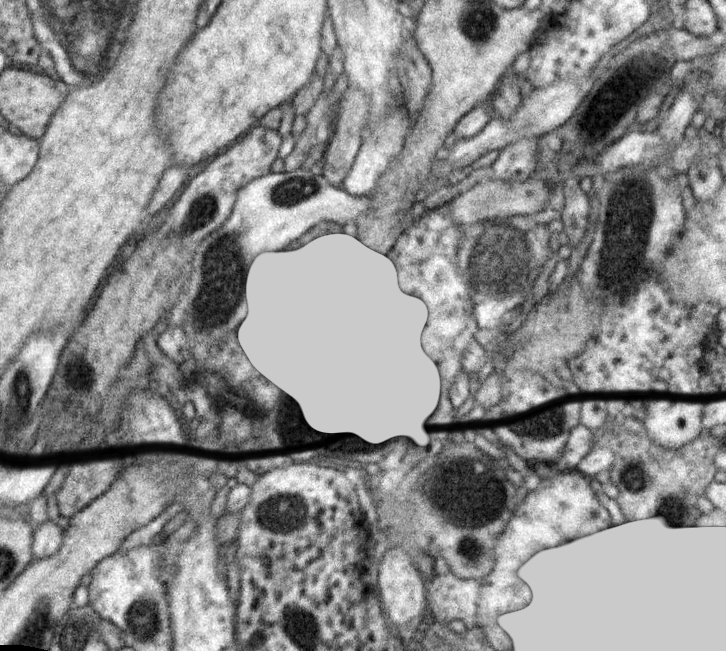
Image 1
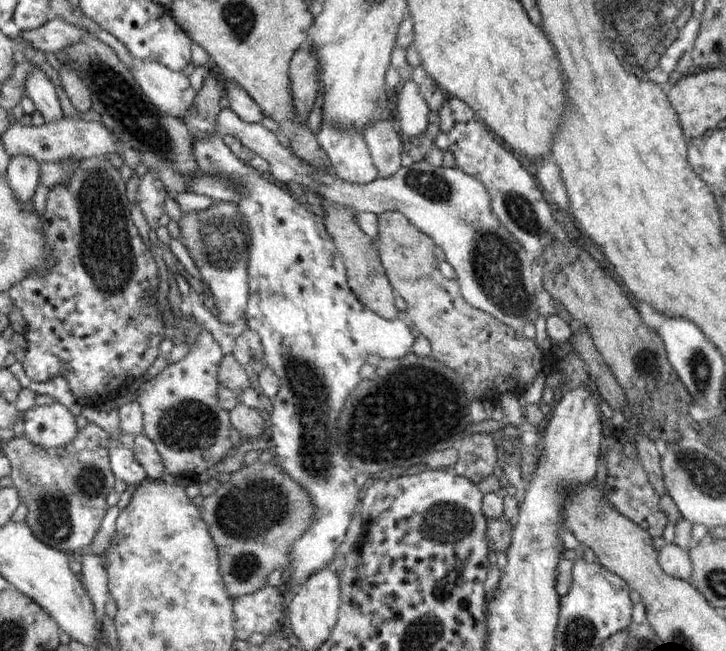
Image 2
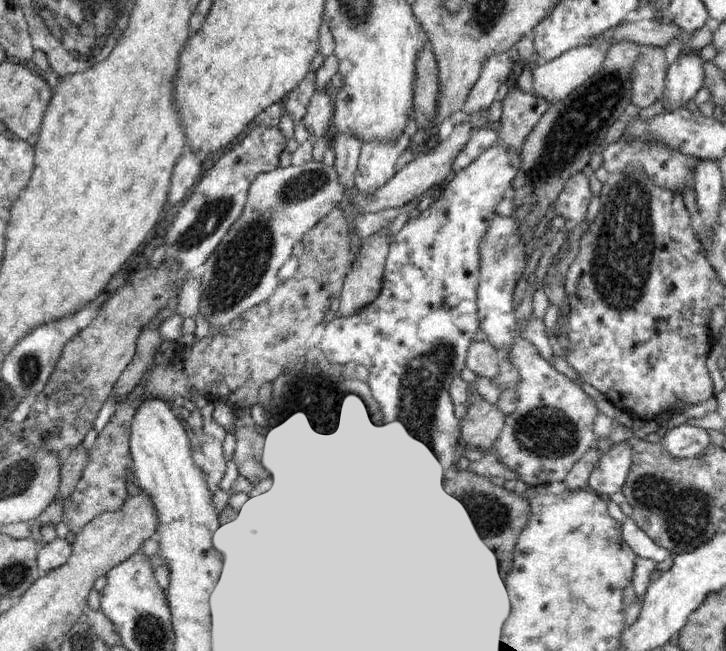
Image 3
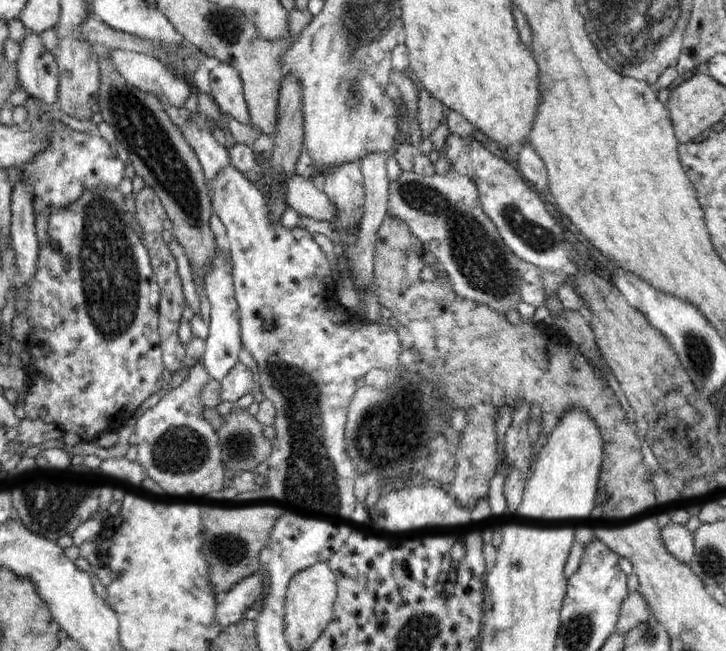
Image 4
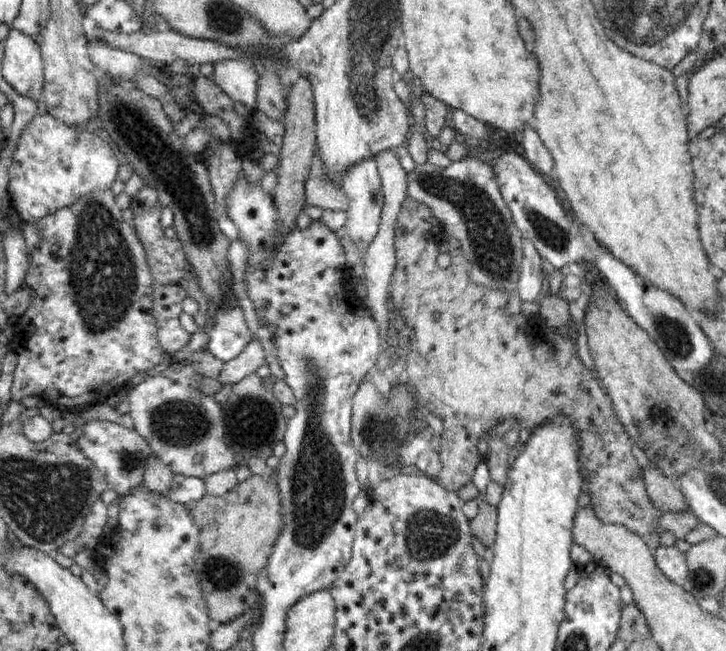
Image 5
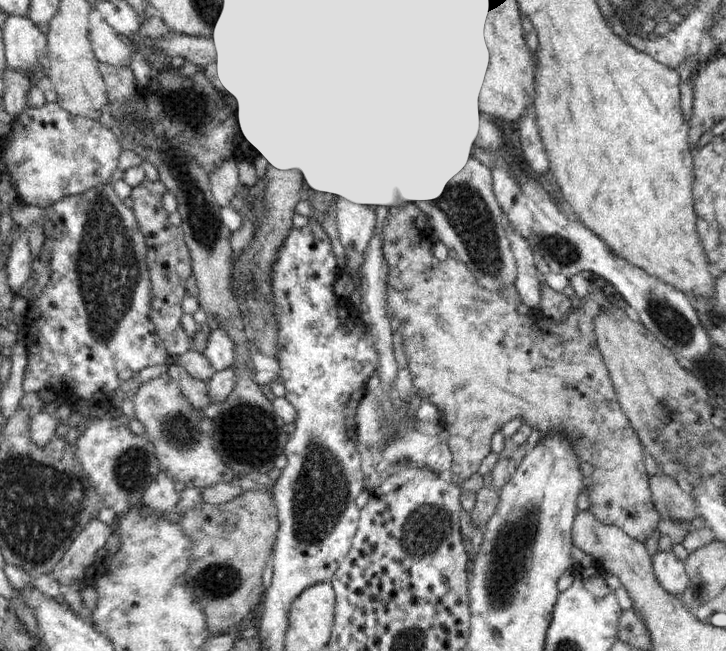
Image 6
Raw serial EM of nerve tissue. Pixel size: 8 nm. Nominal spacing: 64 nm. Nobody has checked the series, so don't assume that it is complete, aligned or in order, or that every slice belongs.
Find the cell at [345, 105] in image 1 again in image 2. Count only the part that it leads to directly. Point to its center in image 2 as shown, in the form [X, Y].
[385, 147]

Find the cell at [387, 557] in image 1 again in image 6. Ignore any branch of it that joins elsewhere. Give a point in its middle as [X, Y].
[312, 616]

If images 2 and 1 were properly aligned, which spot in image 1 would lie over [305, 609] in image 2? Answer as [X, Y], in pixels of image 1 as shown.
[411, 595]

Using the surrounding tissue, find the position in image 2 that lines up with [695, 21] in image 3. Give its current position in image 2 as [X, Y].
[25, 24]

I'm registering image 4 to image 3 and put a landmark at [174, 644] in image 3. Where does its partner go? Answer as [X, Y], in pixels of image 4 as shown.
[555, 640]

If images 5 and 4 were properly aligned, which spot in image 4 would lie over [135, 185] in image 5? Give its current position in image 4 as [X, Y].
[138, 186]

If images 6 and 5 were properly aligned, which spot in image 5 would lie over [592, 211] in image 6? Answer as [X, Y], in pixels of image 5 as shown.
[591, 205]

